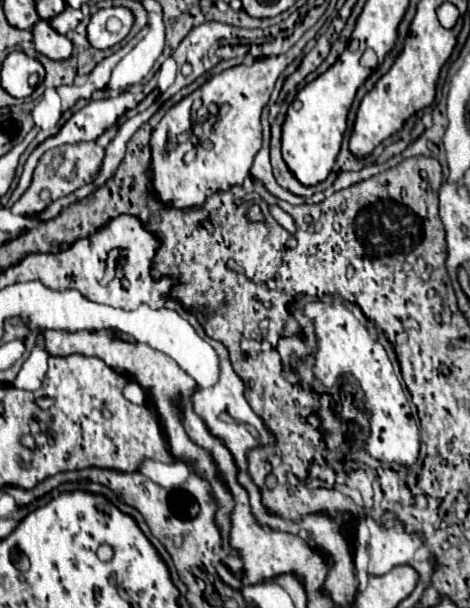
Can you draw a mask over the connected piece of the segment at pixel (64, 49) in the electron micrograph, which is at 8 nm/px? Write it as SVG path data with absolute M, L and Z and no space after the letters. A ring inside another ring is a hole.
M39 19L31 31L33 31L35 49L47 55L49 59L63 61L69 59L69 55L73 53L73 43L65 35L57 35L57 31L53 31L47 21Z

